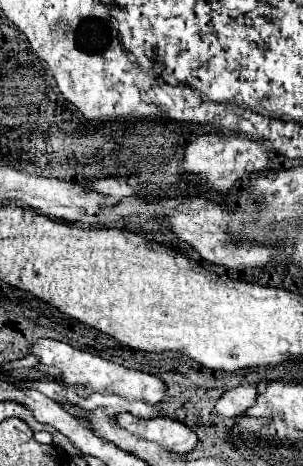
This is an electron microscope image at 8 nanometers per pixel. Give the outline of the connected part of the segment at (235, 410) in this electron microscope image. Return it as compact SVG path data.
M243 384L233 390L227 390L219 398L215 410L225 418L235 418L243 414L247 408L251 408L255 404L255 398L257 398L257 384Z

